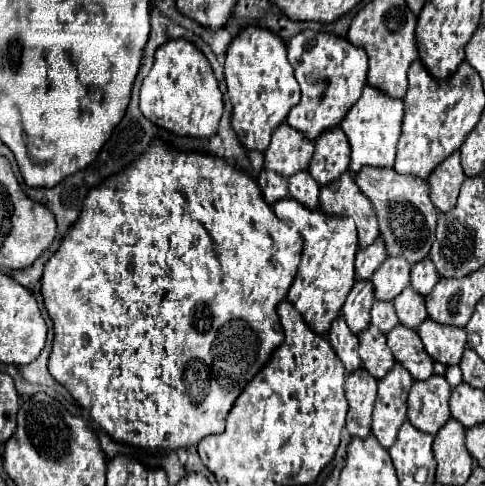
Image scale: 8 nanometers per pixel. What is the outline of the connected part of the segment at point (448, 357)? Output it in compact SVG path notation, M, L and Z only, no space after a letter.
M431 318L423 320L417 328L417 334L421 336L427 354L445 366L459 364L461 354L467 344L467 332L457 326L443 326Z

